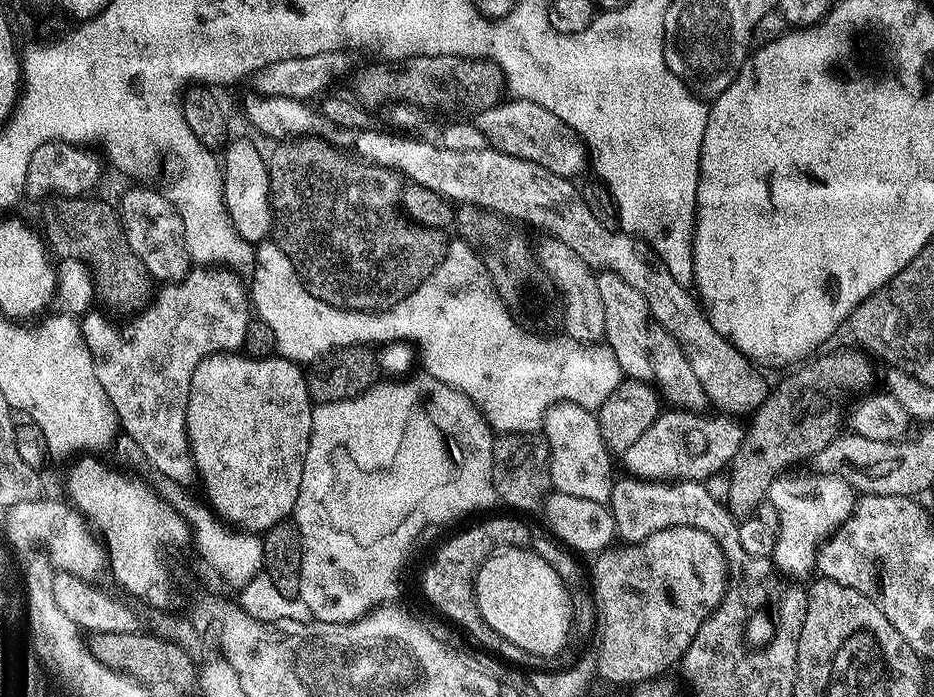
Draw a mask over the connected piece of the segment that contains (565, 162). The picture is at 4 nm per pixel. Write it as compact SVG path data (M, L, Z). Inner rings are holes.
M505 99L492 108L477 111L474 123L478 130L488 139L489 145L500 152L529 160L559 176L576 178L589 163L583 140L566 126L546 106L529 100Z

